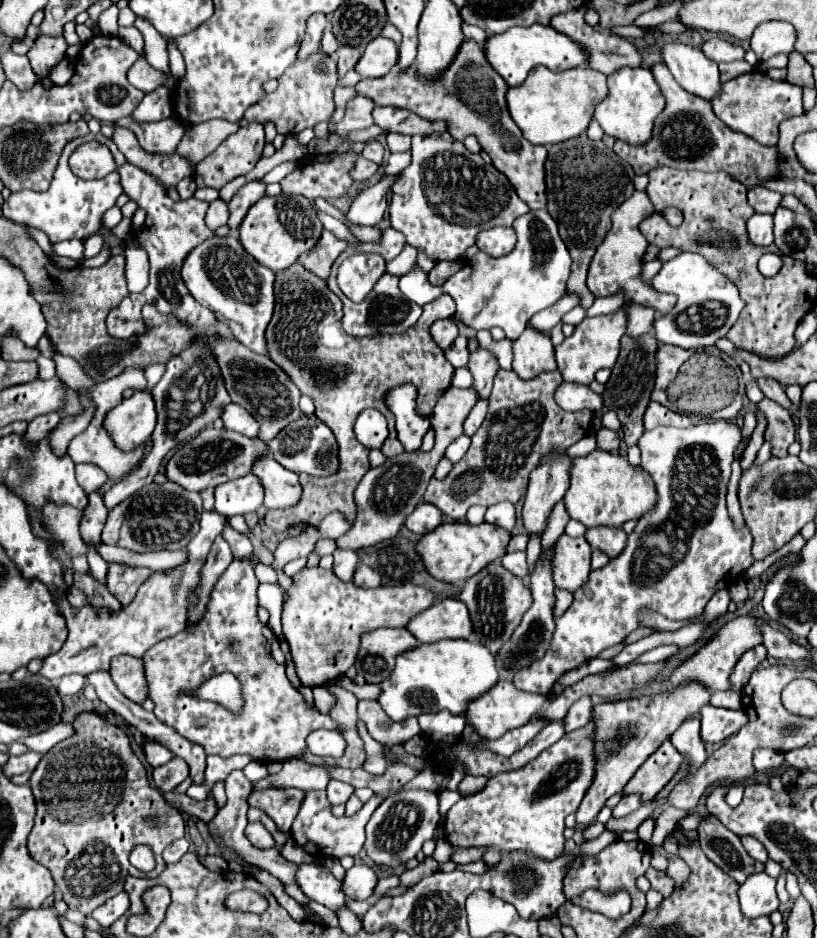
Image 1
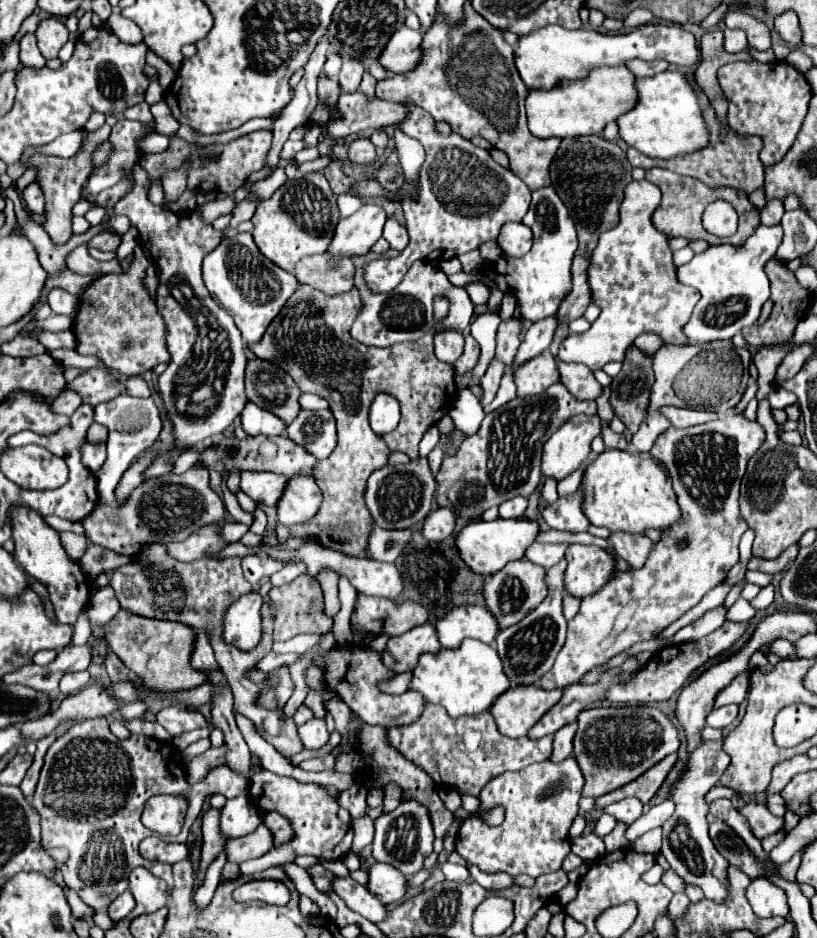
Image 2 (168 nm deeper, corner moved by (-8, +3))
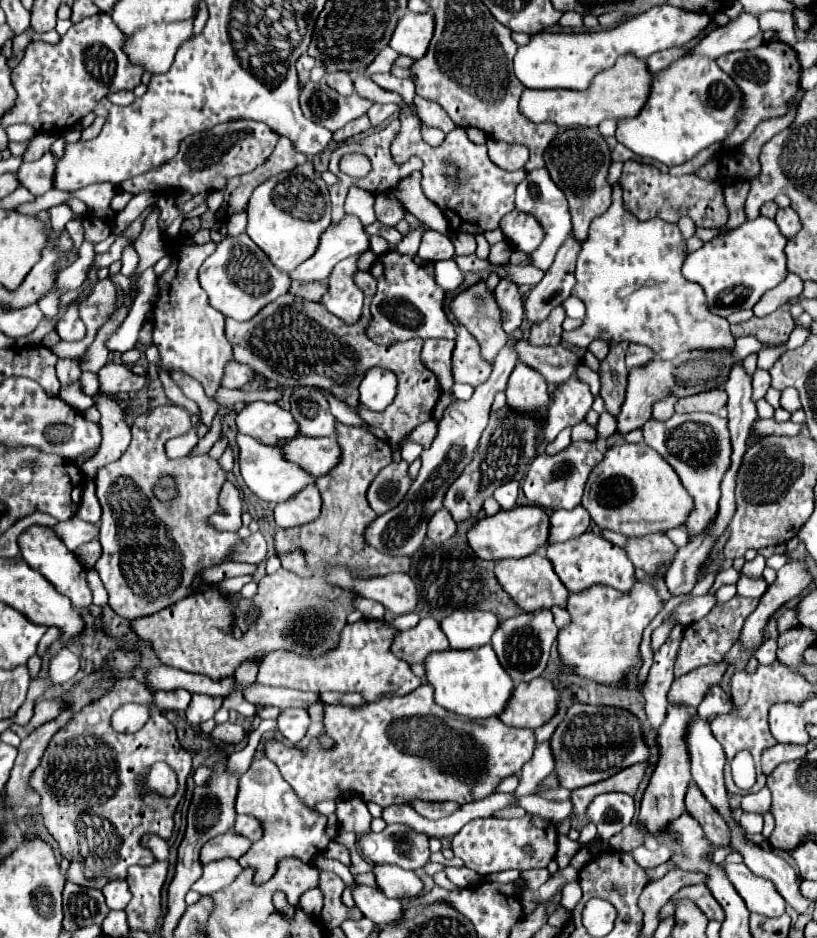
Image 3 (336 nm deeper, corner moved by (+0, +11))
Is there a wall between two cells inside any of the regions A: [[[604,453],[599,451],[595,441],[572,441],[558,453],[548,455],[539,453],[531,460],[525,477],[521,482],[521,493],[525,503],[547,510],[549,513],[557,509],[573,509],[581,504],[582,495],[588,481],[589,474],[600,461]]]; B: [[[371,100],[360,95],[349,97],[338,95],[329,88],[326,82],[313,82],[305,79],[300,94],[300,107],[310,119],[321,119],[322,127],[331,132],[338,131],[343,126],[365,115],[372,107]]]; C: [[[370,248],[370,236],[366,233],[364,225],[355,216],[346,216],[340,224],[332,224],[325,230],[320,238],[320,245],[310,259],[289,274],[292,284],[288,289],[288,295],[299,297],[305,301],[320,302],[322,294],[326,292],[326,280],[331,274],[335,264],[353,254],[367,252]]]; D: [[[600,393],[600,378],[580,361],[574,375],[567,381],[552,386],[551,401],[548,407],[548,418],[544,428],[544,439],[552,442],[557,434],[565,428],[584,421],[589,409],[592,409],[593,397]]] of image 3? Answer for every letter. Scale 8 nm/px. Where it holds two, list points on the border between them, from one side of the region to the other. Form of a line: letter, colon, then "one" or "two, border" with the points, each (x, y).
A: one
B: one
C: two, border (292, 281), (295, 280), (302, 283), (313, 281), (325, 282)
D: two, border (574, 375), (589, 385), (593, 396)

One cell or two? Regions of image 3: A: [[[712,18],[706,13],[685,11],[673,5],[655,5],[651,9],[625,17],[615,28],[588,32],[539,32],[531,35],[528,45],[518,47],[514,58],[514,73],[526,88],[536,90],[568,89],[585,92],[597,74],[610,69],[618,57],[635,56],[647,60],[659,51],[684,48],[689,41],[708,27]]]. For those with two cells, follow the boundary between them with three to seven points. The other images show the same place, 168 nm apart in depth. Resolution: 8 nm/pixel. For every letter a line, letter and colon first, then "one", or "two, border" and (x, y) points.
A: one

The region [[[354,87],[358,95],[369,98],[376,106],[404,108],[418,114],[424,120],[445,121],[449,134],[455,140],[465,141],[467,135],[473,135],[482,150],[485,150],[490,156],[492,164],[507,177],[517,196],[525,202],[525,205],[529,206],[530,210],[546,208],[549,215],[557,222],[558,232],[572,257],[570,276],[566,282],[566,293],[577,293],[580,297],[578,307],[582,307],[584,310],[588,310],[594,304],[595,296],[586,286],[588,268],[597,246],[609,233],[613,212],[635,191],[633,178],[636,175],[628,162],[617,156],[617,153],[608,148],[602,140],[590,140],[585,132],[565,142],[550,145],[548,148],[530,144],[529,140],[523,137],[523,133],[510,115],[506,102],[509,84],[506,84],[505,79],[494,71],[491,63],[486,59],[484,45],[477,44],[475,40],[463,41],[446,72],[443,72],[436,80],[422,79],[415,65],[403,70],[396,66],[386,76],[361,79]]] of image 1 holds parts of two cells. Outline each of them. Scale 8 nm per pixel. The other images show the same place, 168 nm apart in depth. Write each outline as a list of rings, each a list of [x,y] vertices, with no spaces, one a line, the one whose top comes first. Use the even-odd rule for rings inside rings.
[[[470,39],[463,41],[446,72],[436,80],[422,79],[415,65],[403,70],[396,66],[386,76],[361,79],[354,87],[358,95],[369,98],[376,106],[404,108],[424,120],[445,121],[449,134],[455,140],[465,141],[467,135],[473,135],[525,205],[530,210],[546,208],[544,164],[548,149],[546,146],[530,144],[523,137],[506,102],[510,86],[486,59],[484,45]]]
[[[581,133],[575,138],[565,142],[550,145],[548,156],[544,164],[546,182],[546,209],[549,215],[558,224],[558,232],[567,245],[572,257],[570,276],[566,282],[566,293],[577,293],[580,297],[578,307],[588,310],[594,304],[595,296],[586,286],[588,268],[596,252],[597,246],[605,239],[612,225],[611,216],[615,209],[621,205],[622,201],[627,200],[633,195],[633,178],[636,176],[632,166],[617,156],[617,153],[608,148],[602,140],[593,141],[588,138],[587,133]]]

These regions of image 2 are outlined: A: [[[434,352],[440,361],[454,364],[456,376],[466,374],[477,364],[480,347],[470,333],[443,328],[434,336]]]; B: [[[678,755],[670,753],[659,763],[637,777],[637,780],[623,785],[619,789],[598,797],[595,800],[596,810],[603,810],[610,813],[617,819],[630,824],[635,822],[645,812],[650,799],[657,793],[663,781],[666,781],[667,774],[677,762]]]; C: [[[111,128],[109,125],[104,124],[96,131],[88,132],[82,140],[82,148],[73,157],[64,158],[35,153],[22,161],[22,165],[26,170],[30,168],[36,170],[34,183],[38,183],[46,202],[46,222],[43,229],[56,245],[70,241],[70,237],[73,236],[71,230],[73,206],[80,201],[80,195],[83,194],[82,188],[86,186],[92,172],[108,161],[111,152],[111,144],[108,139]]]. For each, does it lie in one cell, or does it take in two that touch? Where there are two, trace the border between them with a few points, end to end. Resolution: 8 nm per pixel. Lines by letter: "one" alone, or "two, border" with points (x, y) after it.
A: two, border (465, 333), (463, 336), (463, 350), (454, 361), (454, 364)
B: two, border (645, 806), (636, 796), (625, 796), (621, 800), (607, 805), (603, 810)
C: two, border (107, 139), (103, 140), (91, 153), (91, 168), (93, 170)

